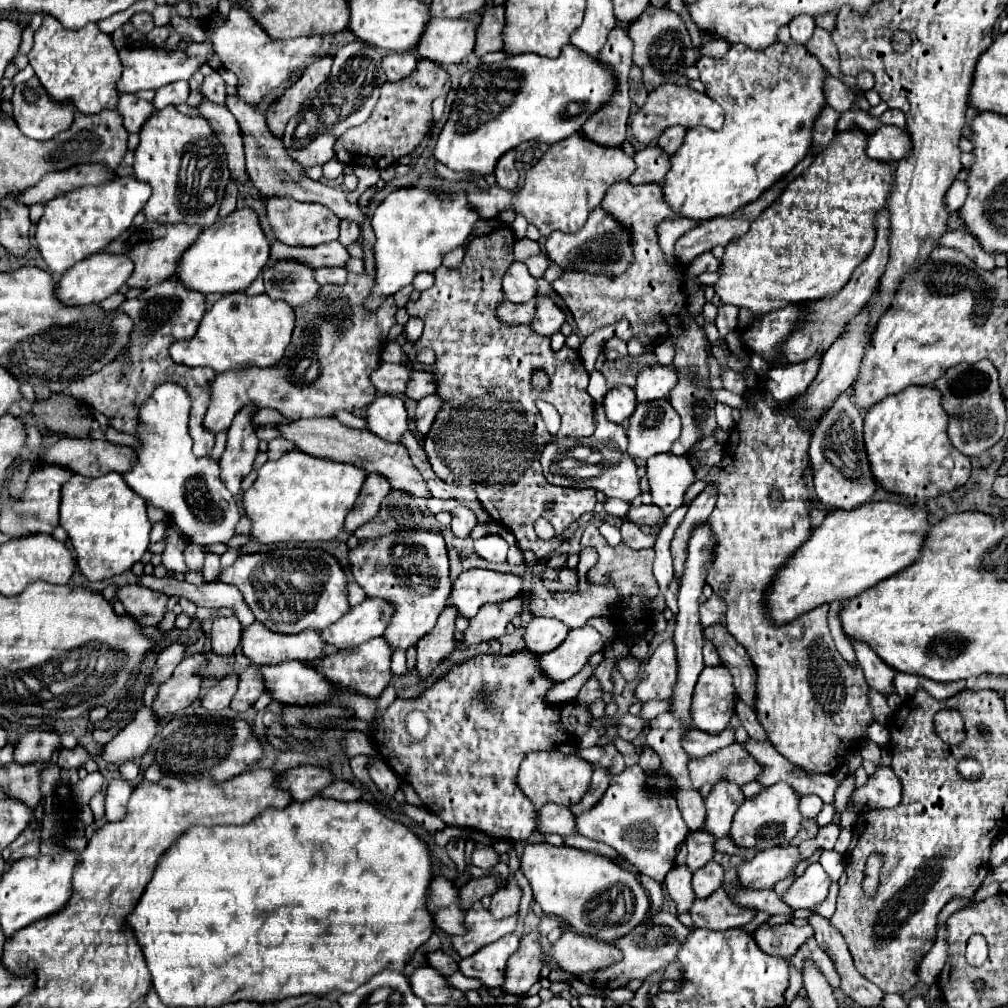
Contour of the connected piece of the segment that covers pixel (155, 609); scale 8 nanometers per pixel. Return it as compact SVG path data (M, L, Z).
M138 584L122 586L118 588L116 598L122 600L126 612L138 618L138 622L144 626L158 624L166 614L168 596L162 592L150 590L146 586L138 586Z

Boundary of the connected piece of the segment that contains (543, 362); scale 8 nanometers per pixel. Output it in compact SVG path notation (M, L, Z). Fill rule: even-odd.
M500 226L492 230L490 234L482 234L472 240L470 248L466 250L466 256L458 268L444 268L440 266L434 272L434 286L424 290L416 302L408 302L406 310L410 316L418 316L424 320L424 334L422 338L414 344L412 352L408 354L410 364L414 370L422 370L422 364L418 362L418 352L422 348L432 348L436 352L436 362L428 366L430 372L436 374L438 382L438 392L444 400L444 406L434 420L434 426L426 434L424 450L428 454L428 460L432 464L432 470L436 472L438 478L442 478L450 486L466 486L472 488L478 494L480 504L484 510L496 520L500 526L514 530L514 534L520 536L518 546L522 552L530 550L536 554L540 560L548 560L554 550L562 546L562 532L578 520L584 512L594 510L596 506L596 490L594 488L562 488L548 484L538 456L542 456L542 450L548 442L560 440L560 438L588 438L594 434L594 398L586 392L588 388L588 372L578 356L578 352L570 350L568 346L560 350L550 348L550 338L536 334L530 330L532 326L524 324L504 324L498 318L498 306L504 300L504 290L502 290L502 276L514 262L514 242L516 236L510 226ZM534 368L544 368L550 376L550 388L546 392L536 392L530 386L530 376ZM536 400L550 402L556 406L556 410L562 416L562 426L558 434L550 434L542 422L540 410L536 406ZM552 504L550 510L546 506ZM536 518L546 518L554 530L556 536L552 540L542 540L532 538L530 526Z

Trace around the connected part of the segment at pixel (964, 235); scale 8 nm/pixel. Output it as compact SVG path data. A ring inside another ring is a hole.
M954 230L954 232L946 232L944 238L940 238L940 246L948 246L948 248L956 248L962 250L970 260L974 260L982 270L994 270L994 256L990 252L986 252L980 242L966 230Z

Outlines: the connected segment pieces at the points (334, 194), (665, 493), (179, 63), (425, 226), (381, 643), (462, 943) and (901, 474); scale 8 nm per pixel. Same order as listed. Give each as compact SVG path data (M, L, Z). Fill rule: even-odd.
M228 96L228 102L226 102L228 110L236 116L238 124L240 124L240 130L242 130L245 164L254 186L260 190L262 196L270 198L270 196L290 196L290 198L296 198L300 202L318 202L326 208L330 208L338 218L344 218L344 220L350 220L358 226L364 224L366 220L366 214L362 212L362 208L358 206L358 192L344 192L344 190L338 190L338 188L330 188L330 186L324 186L316 180L310 180L304 172L302 166L298 166L298 162L294 158L288 156L284 144L282 144L282 138L274 136L268 128L266 128L266 118L252 106L244 106L244 102L238 98L238 96Z
M670 452L648 458L646 470L652 502L660 506L664 514L672 514L682 504L686 490L696 482L696 472L688 458Z
M212 10L206 18L204 18L204 32L206 32L206 42L202 44L196 44L196 42L190 42L186 44L186 48L182 48L180 44L174 48L174 50L166 50L164 46L156 48L156 46L142 46L142 48L122 48L120 50L120 60L122 60L122 76L118 80L118 92L138 92L138 90L148 90L148 88L154 88L158 90L160 86L166 86L170 82L178 82L178 80L190 80L202 64L208 62L210 56L214 56L214 48L212 48L212 40L210 36L214 34L216 28L224 26L226 24L226 16L220 14L218 10Z
M424 170L414 186L396 188L378 204L372 216L376 234L376 288L366 308L376 308L382 298L412 284L418 272L434 272L442 264L444 254L462 246L474 230L474 224L482 220L468 204L466 186L474 184L472 180L452 180L448 182L448 190L434 190L434 178L438 178L434 170Z
M378 636L378 638L372 638L352 650L338 650L334 654L328 654L324 656L322 660L316 662L316 668L334 684L342 686L342 688L348 688L352 692L358 692L358 694L366 694L370 698L378 698L382 694L382 690L388 686L390 678L392 678L392 672L390 672L390 662L392 662L392 648L390 644L386 642L384 636Z
M474 902L466 912L466 934L454 936L452 944L462 958L472 956L476 950L500 940L502 936L516 930L518 916L496 920L480 902Z
M910 386L894 396L886 396L882 402L870 408L864 416L864 442L878 484L890 492L908 496L908 502L918 506L924 506L928 498L962 486L970 476L970 458L954 450L948 438L948 420L948 412L942 406L942 392L934 386Z

